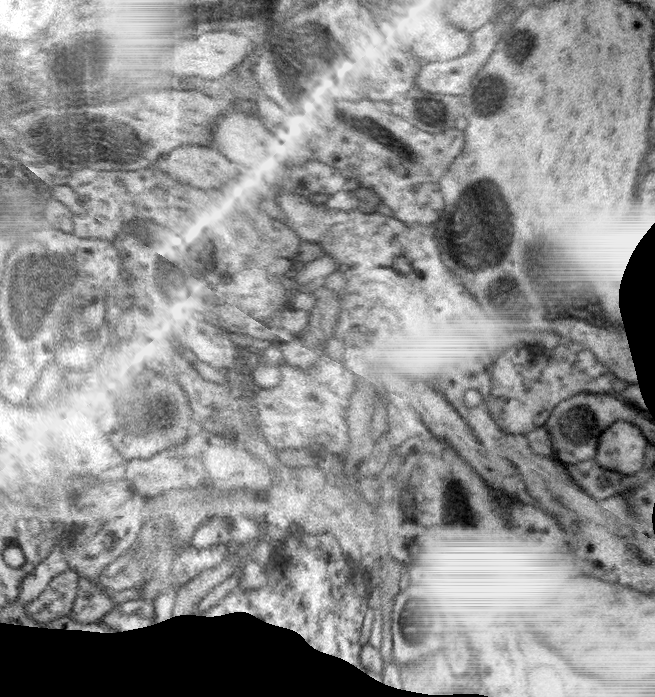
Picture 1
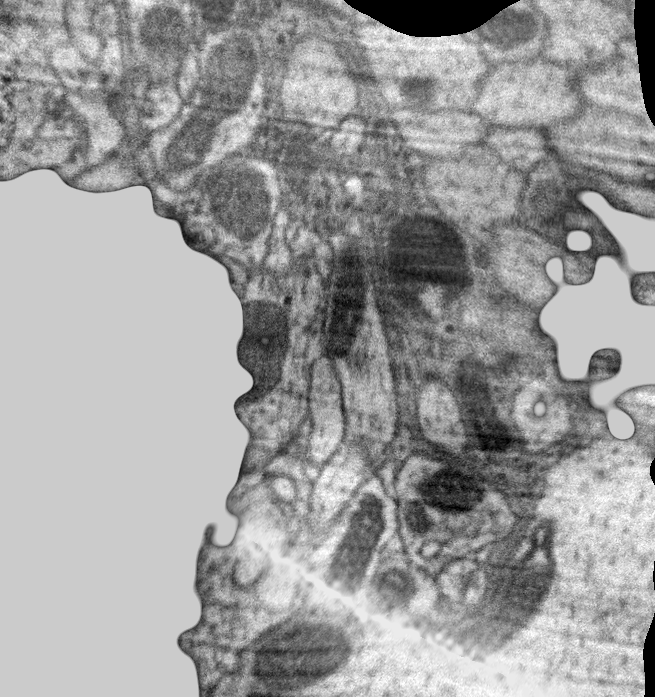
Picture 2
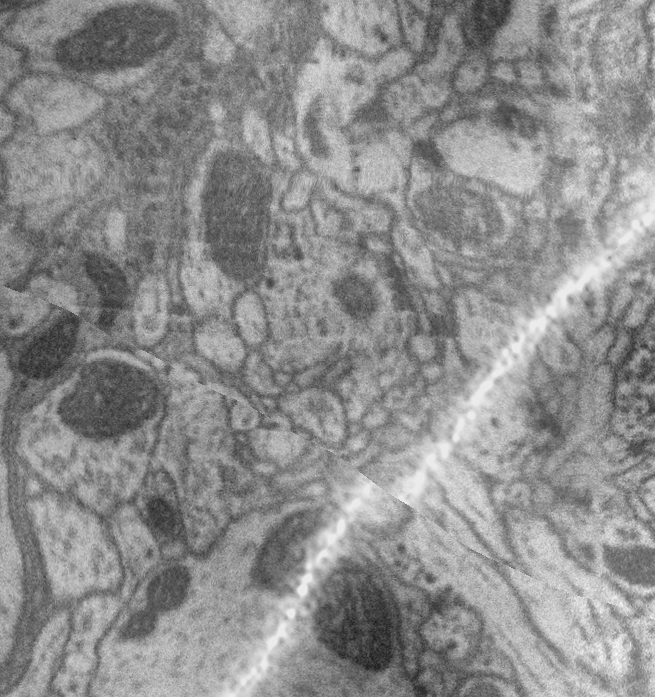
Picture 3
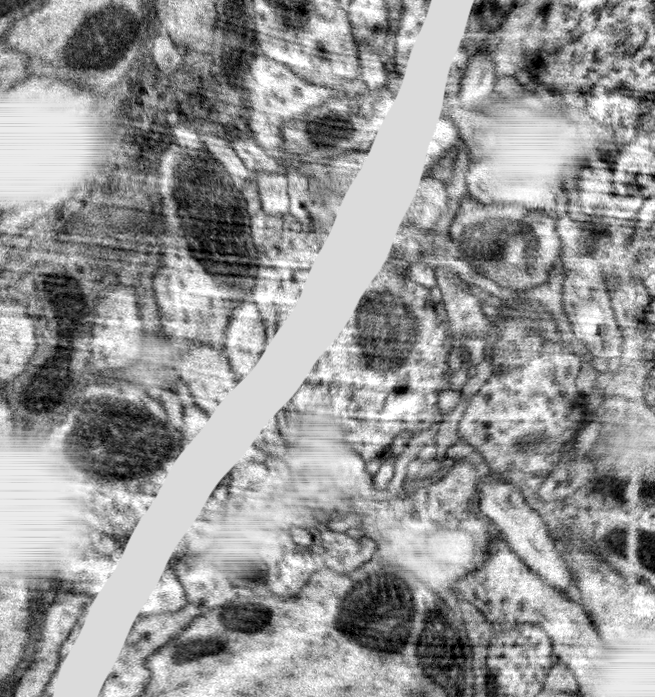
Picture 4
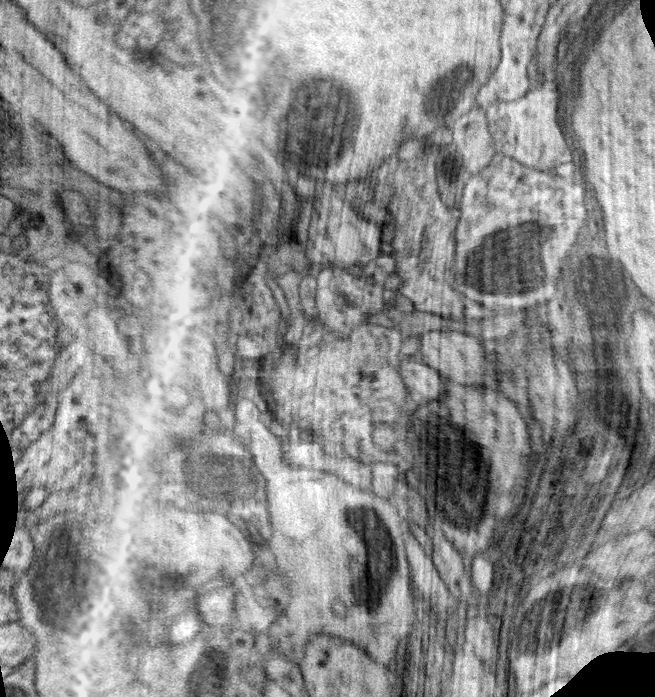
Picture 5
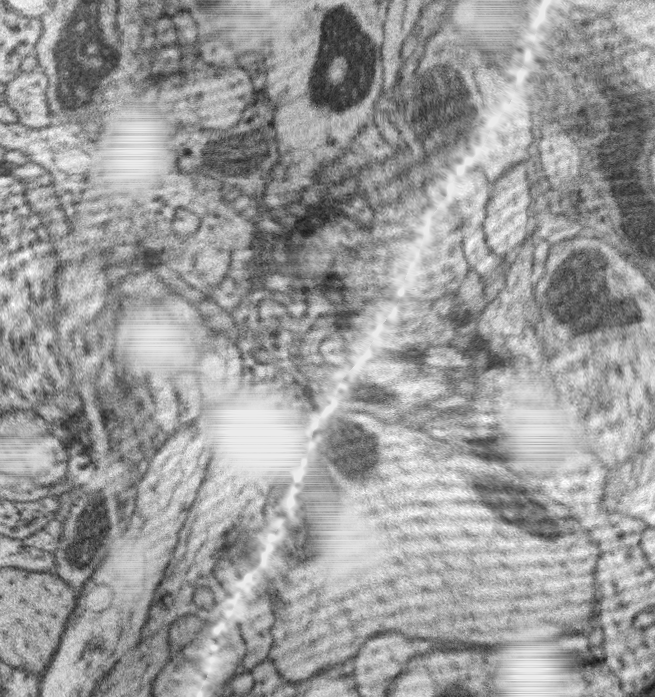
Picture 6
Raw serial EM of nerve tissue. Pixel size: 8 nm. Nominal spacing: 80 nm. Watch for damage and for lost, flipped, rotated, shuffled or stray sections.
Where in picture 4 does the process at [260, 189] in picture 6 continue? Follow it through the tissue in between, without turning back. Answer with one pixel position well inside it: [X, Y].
[511, 248]

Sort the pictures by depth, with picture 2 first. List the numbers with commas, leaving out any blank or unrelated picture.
2, 1, 4, 3, 5, 6

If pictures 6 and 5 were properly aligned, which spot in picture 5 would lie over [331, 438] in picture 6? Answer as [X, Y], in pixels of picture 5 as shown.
[300, 137]

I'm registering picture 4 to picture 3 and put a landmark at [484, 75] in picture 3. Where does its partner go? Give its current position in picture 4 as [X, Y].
[487, 95]

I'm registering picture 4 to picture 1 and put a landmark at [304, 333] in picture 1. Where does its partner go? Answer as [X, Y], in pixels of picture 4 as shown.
[464, 448]

